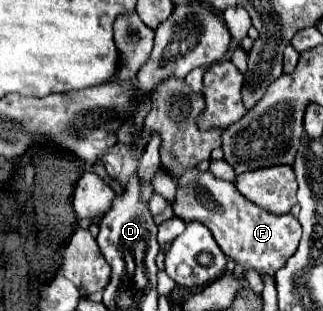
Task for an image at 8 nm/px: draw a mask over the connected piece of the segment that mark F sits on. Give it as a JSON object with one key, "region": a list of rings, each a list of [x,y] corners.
{"region":[[[196,167],[186,169],[184,175],[176,177],[174,181],[178,185],[176,203],[172,205],[174,215],[182,217],[184,221],[204,223],[212,231],[224,255],[242,267],[242,273],[238,275],[240,279],[244,279],[242,275],[248,269],[256,269],[260,277],[274,277],[274,273],[296,253],[302,229],[292,213],[284,213],[280,217],[274,213],[264,213],[264,209],[258,209],[258,205],[244,199],[234,183],[216,179],[210,171],[200,173]]]}

